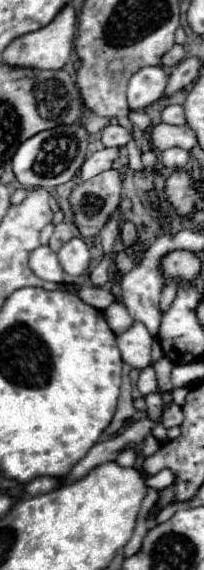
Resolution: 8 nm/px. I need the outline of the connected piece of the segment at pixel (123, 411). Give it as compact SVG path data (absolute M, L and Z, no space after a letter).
M123 382L117 412L115 412L113 422L107 426L105 432L107 432L109 436L111 436L111 434L117 434L117 432L125 426L125 422L135 416L135 412L137 412L137 408L133 406L133 388L131 388L131 382Z

